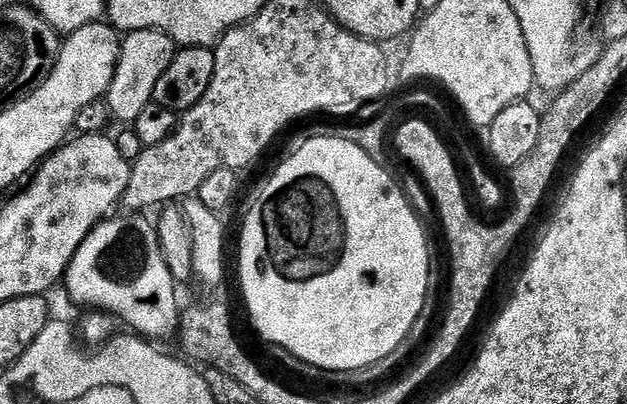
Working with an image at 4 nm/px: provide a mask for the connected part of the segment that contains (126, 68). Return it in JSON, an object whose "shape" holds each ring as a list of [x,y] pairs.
{"shape":[[[156,30],[127,32],[121,37],[120,43],[122,49],[118,55],[114,77],[104,99],[110,108],[111,117],[115,121],[119,120],[122,126],[130,126],[140,117],[146,106],[154,103],[156,82],[160,82],[164,70],[172,66],[176,45],[168,34]]]}

